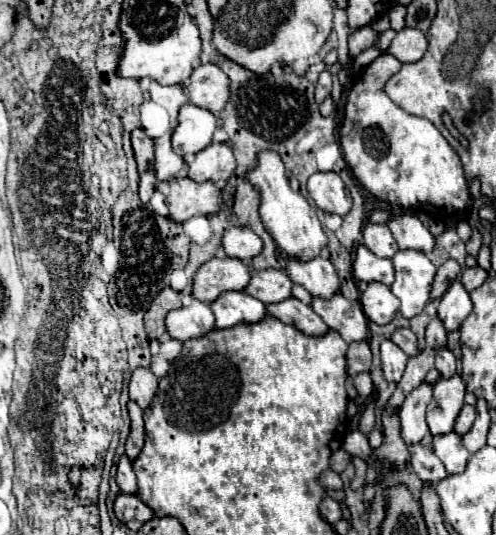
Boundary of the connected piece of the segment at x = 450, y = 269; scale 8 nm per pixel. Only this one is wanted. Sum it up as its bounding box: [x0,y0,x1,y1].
[431,259,459,299]

